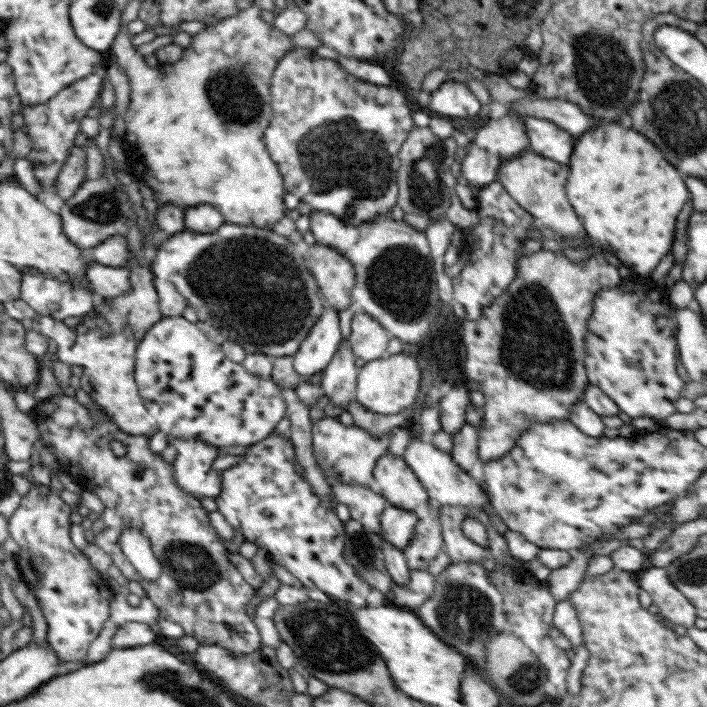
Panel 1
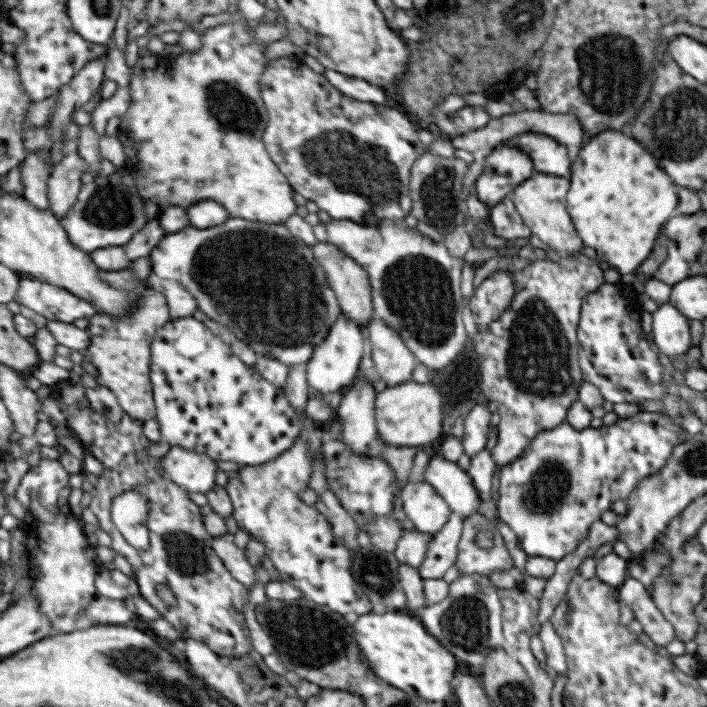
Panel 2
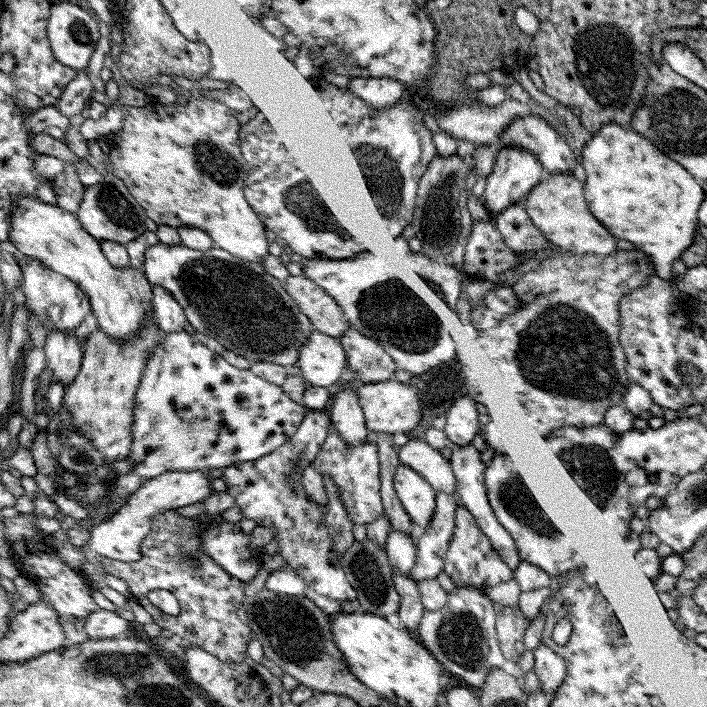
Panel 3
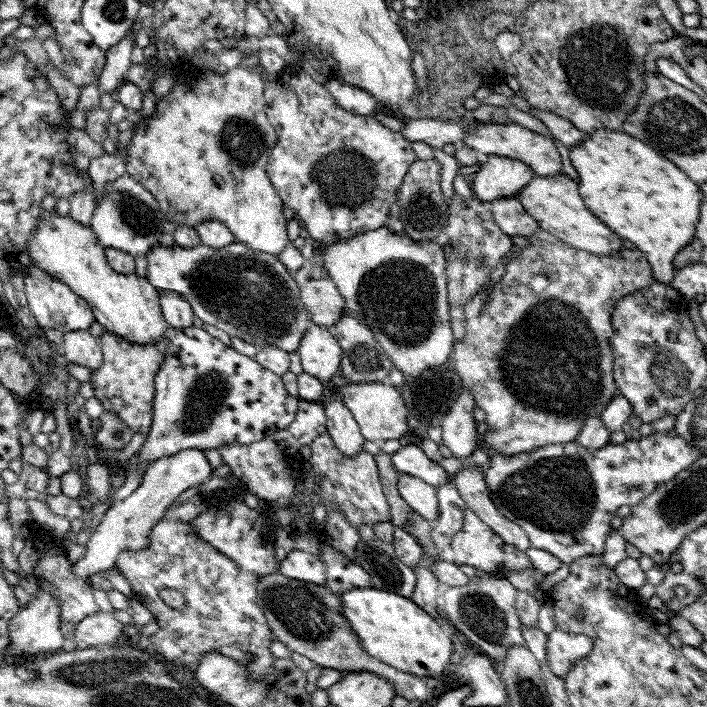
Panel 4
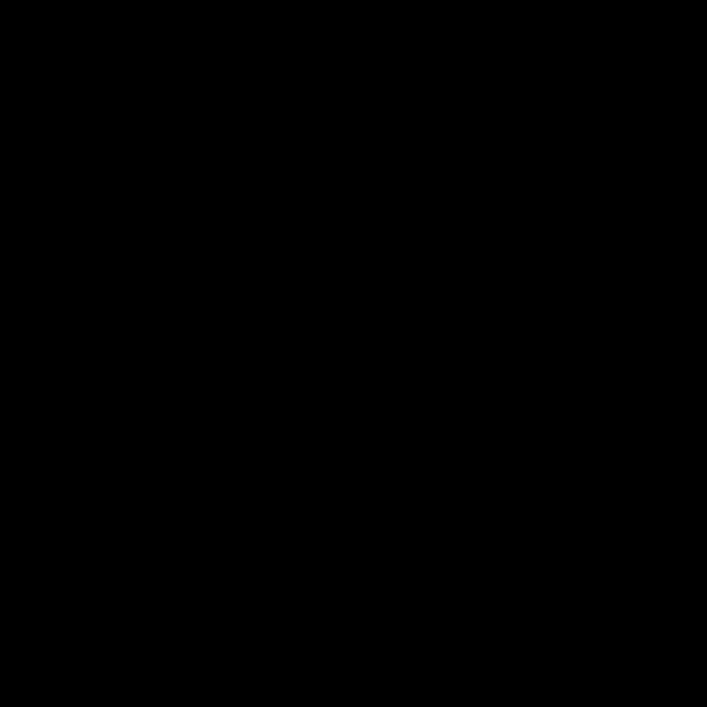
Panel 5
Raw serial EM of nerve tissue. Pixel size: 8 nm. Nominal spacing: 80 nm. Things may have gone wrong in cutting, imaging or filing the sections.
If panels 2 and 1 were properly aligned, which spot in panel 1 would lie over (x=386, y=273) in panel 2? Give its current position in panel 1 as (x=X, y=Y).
(x=364, y=264)

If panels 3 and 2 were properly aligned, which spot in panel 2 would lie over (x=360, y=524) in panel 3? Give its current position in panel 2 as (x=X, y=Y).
(x=366, y=538)

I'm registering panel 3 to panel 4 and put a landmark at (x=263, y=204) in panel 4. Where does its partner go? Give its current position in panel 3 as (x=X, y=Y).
(x=241, y=221)

